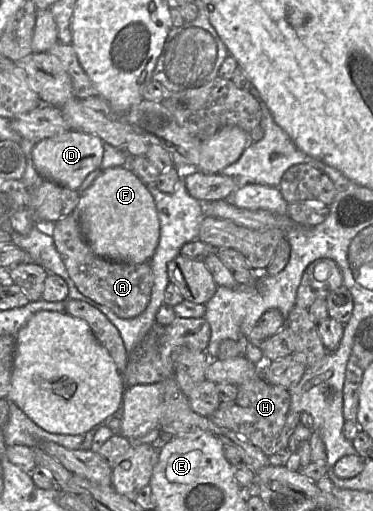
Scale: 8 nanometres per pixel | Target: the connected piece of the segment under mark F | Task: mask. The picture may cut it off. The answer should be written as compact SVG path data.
M123 166L101 172L80 194L75 211L82 233L99 257L128 264L150 261L160 237L160 223L154 199L136 174Z

